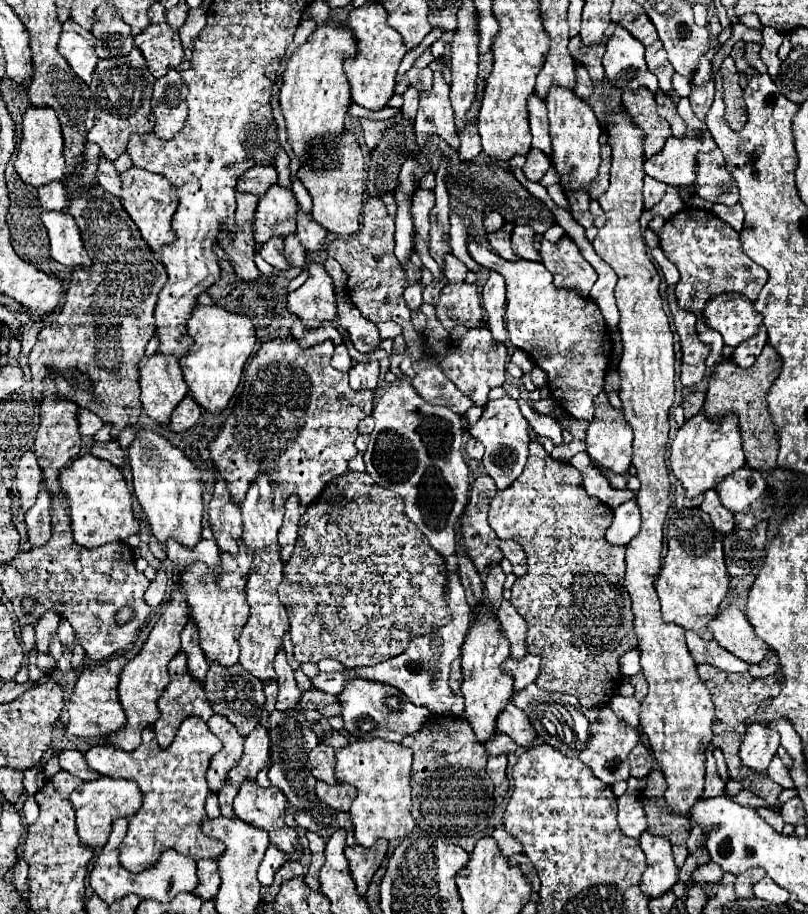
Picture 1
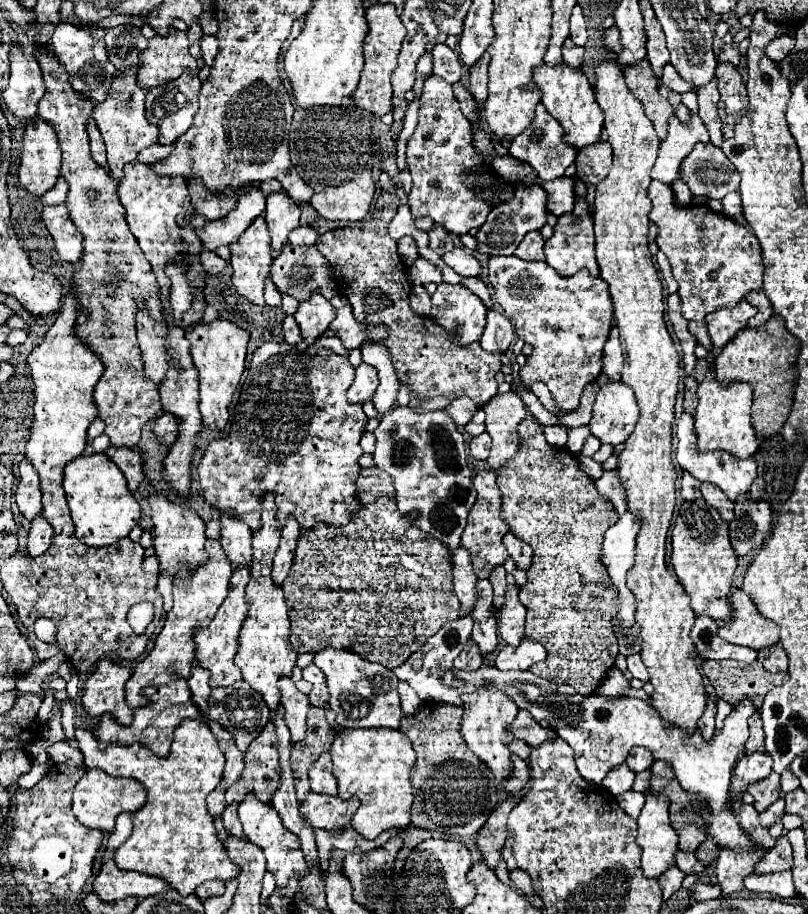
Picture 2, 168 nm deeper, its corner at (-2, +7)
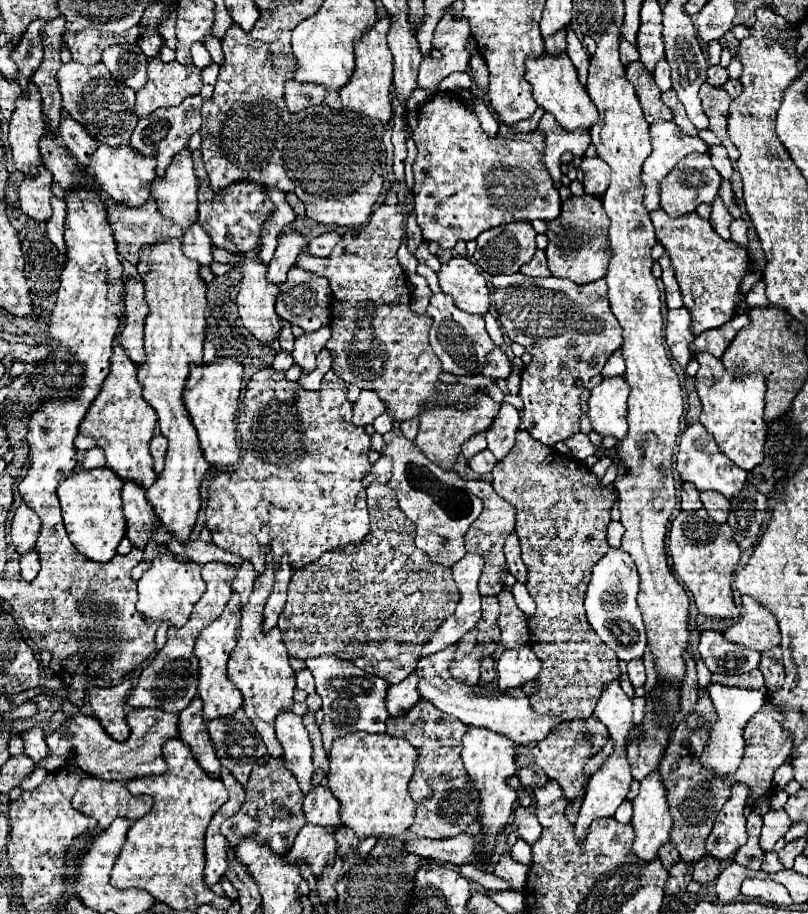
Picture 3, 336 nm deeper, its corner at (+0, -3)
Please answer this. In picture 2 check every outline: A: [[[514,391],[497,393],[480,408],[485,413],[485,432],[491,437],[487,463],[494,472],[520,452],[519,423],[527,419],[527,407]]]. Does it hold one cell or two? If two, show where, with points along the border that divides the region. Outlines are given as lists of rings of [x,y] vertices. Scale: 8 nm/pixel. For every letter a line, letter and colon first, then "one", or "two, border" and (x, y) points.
A: one

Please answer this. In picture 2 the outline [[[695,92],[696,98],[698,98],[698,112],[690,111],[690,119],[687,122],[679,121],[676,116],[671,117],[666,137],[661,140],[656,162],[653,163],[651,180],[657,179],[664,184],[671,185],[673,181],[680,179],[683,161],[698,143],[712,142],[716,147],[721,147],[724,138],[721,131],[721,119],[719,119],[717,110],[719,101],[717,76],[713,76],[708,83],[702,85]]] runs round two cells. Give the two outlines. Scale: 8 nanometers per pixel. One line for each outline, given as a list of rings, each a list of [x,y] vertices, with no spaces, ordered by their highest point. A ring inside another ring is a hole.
[[[713,76],[705,85],[697,89],[696,98],[698,98],[698,116],[704,122],[706,130],[709,133],[710,142],[721,147],[723,134],[721,131],[721,119],[717,110],[719,101],[719,89],[717,76]]]
[[[690,111],[690,119],[681,122],[676,116],[669,120],[668,131],[661,140],[656,162],[651,170],[651,180],[671,185],[680,179],[683,161],[698,143],[710,142],[709,133],[698,113]]]

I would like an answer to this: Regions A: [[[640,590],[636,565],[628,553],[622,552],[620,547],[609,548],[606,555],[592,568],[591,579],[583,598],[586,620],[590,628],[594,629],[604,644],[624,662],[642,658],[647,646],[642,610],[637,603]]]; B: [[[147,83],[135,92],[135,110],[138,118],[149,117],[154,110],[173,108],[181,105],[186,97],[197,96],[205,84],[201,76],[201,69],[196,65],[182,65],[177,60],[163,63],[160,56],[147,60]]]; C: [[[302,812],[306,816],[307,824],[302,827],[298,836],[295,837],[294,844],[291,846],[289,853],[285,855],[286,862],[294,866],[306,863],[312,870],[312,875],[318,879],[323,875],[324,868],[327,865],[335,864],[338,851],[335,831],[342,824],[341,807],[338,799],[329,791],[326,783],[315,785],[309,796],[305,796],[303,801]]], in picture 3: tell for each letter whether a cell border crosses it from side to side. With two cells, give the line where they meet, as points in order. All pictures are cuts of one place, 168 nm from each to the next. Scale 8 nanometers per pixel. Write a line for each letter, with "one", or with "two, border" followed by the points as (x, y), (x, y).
A: one
B: one
C: two, border (307, 824), (317, 824), (333, 832)

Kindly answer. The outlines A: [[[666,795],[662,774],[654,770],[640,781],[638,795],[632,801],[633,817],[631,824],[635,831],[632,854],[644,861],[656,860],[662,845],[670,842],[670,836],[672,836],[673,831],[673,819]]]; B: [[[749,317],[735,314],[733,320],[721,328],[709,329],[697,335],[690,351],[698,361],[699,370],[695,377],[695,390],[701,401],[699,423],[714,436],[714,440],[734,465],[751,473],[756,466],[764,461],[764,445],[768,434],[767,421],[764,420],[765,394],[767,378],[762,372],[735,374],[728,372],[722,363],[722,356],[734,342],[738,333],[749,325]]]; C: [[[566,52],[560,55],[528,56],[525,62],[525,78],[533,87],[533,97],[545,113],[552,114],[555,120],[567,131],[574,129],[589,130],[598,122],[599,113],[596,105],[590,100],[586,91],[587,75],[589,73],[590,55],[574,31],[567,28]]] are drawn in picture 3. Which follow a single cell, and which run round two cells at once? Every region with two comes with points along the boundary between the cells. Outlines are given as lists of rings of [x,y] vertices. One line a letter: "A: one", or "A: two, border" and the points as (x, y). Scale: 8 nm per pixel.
A: one
B: two, border (694, 356), (699, 352), (707, 352), (721, 359)
C: two, border (565, 52), (575, 68), (577, 79), (584, 86)

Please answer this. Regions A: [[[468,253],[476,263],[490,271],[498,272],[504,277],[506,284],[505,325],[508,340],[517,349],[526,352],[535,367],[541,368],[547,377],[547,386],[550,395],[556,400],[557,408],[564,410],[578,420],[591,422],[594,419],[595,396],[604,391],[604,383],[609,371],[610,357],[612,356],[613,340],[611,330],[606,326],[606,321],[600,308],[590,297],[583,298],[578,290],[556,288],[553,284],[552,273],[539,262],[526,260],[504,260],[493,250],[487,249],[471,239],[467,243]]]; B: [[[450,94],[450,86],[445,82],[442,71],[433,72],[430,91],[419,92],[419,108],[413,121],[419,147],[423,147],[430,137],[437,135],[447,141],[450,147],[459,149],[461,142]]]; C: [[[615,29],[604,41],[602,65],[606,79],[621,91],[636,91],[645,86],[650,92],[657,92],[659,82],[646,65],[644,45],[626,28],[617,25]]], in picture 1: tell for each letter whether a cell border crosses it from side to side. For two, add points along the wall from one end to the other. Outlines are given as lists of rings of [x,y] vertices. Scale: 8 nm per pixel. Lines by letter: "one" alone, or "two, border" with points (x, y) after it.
A: one
B: one
C: one

